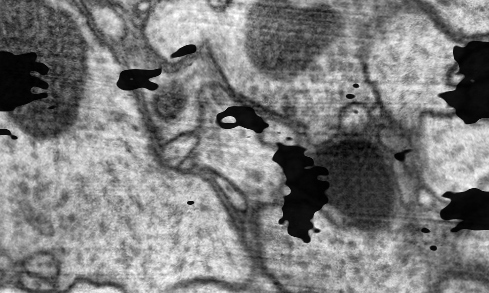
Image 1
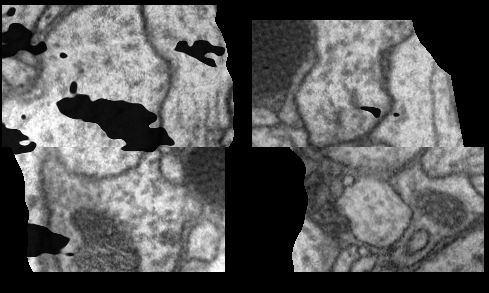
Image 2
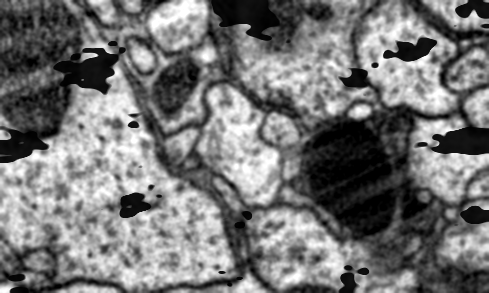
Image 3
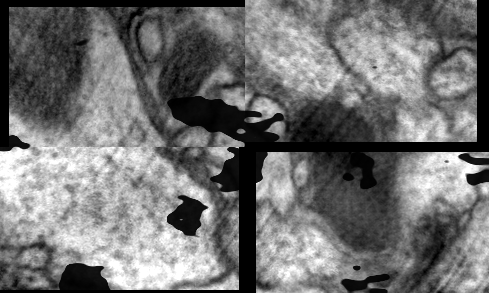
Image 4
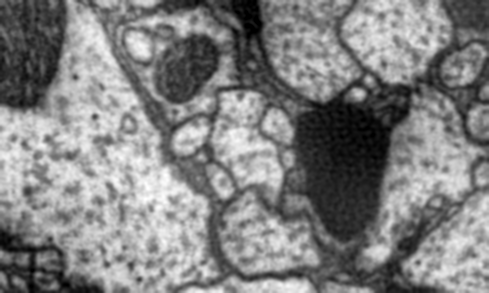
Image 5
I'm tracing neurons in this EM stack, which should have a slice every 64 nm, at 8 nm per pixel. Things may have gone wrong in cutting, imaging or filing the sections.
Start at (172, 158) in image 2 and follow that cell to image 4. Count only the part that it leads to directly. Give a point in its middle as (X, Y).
(349, 99)

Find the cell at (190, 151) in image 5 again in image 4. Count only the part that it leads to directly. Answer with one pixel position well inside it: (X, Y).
(192, 144)

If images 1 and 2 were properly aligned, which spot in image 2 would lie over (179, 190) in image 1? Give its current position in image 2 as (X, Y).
(62, 62)

